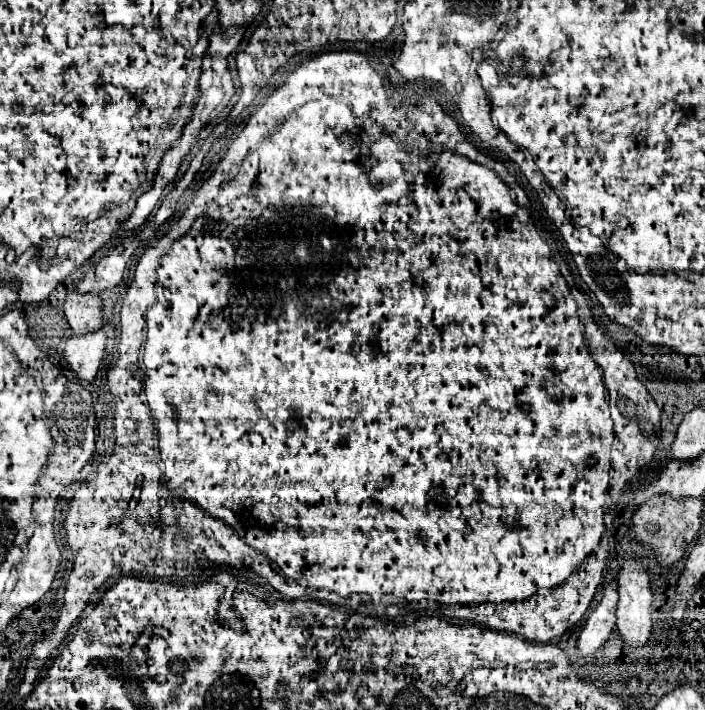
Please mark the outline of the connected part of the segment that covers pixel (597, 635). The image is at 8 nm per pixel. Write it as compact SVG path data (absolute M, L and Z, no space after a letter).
M618 579L606 585L604 597L598 603L598 607L592 611L592 615L586 619L580 639L578 639L578 651L582 657L598 651L610 637L610 633L616 627L616 605L618 605Z

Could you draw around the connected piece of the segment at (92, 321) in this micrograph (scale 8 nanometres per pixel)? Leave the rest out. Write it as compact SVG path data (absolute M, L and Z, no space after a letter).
M70 293L64 303L64 313L76 335L102 327L102 299L94 293Z

